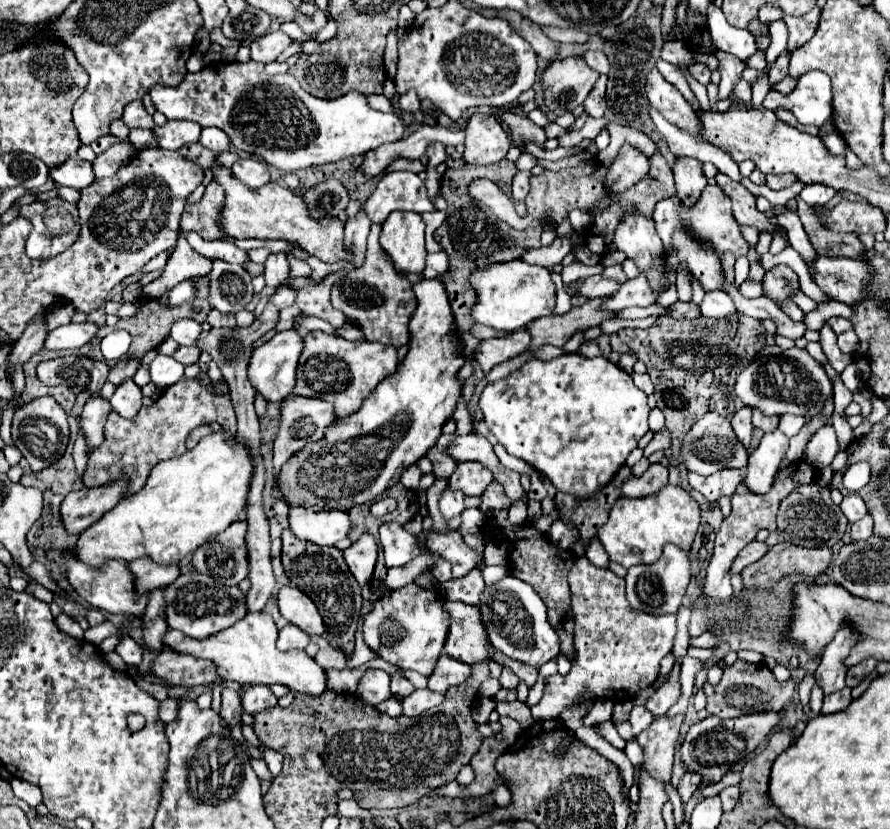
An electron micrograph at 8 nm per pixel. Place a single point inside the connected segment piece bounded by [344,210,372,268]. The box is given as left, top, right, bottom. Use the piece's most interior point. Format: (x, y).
(356, 231)

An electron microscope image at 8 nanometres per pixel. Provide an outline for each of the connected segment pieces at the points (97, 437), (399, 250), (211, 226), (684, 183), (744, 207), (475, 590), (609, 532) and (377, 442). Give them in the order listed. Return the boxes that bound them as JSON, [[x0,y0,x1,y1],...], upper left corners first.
[[82,394,112,448],[380,212,426,274],[180,180,226,242],[674,158,706,206],[716,172,774,232],[440,568,486,604],[598,484,700,568],[278,278,466,512]]

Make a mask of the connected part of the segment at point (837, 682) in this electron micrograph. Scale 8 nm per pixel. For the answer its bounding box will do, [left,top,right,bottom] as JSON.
[814,626,858,694]

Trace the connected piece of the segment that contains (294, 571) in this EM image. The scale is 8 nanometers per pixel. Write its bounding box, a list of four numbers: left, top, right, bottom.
[282,530,362,652]

